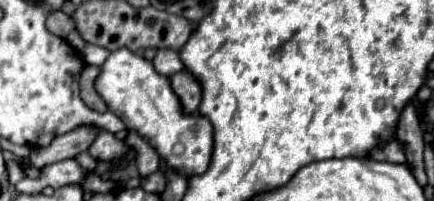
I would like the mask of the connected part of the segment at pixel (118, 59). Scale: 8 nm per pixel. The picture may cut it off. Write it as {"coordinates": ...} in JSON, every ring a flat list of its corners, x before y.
{"coordinates":[[124,47,112,51,100,65,100,73,94,79,94,89,104,99,108,109,116,113,128,129,140,133,156,149,156,153,164,157,168,165,172,165,172,169,184,175,204,173,208,169,212,155,210,121,196,113,184,117,184,113,180,113,180,101,176,101,168,79,158,75,150,61]]}

